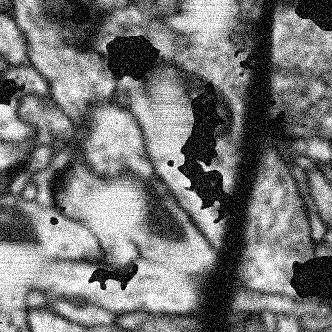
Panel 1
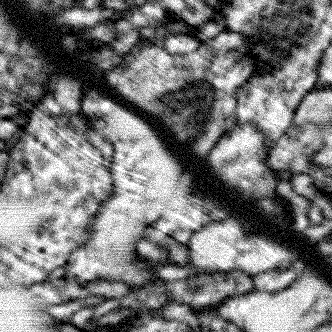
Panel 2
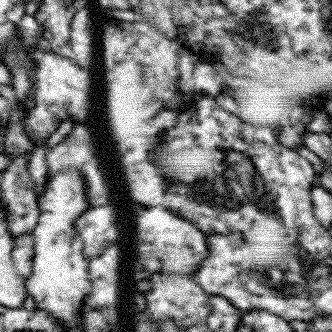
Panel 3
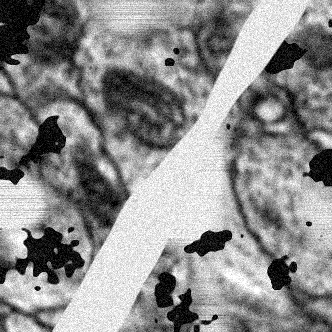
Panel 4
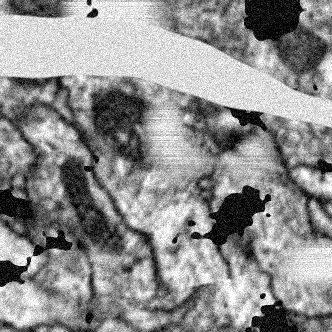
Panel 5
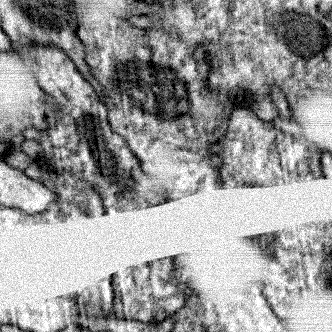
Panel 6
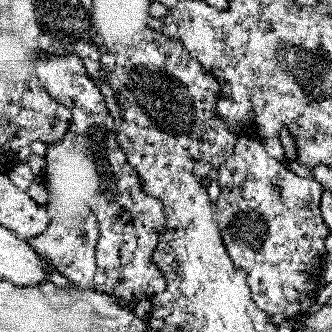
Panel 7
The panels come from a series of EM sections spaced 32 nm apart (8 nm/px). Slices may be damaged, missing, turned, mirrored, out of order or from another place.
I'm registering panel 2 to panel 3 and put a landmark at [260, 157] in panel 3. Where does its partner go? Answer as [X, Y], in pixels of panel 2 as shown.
[144, 95]

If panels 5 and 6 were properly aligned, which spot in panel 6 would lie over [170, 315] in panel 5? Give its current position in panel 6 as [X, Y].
[161, 325]

